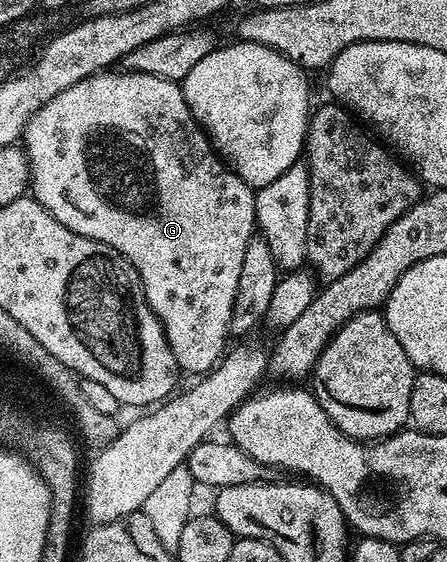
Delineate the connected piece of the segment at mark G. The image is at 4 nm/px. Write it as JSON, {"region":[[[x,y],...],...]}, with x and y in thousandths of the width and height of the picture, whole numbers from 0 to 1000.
{"region":[[[237,125],[215,128],[208,135],[195,135],[168,146],[159,153],[150,153],[150,160],[141,160],[132,167],[123,167],[123,174],[114,174],[114,181],[105,181],[96,190],[65,212],[56,233],[51,237],[51,265],[65,283],[65,333],[76,356],[85,356],[101,372],[105,372],[132,395],[141,395],[141,402],[150,402],[150,409],[168,409],[168,416],[177,416],[186,423],[204,423],[213,431],[230,431],[239,438],[248,438],[248,445],[266,445],[266,452],[275,452],[275,459],[284,459],[284,466],[293,466],[293,473],[306,484],[306,493],[315,496],[315,525],[322,527],[327,541],[338,544],[338,552],[360,568],[360,578],[369,589],[374,609],[383,616],[383,630],[391,630],[396,653],[407,664],[434,662],[434,671],[447,673],[463,662],[474,662],[488,648],[494,646],[506,625],[508,614],[517,605],[512,589],[512,575],[517,573],[517,559],[526,544],[526,523],[535,516],[535,491],[544,488],[544,452],[553,447],[553,431],[570,418],[575,390],[570,388],[570,342],[557,333],[553,324],[544,324],[544,317],[535,317],[519,299],[506,295],[494,279],[468,254],[468,244],[459,240],[452,226],[427,203],[427,196],[418,189],[414,171],[405,164],[405,151],[398,144],[376,142],[362,135],[347,132],[320,132],[318,128],[293,128],[286,125]]]}

